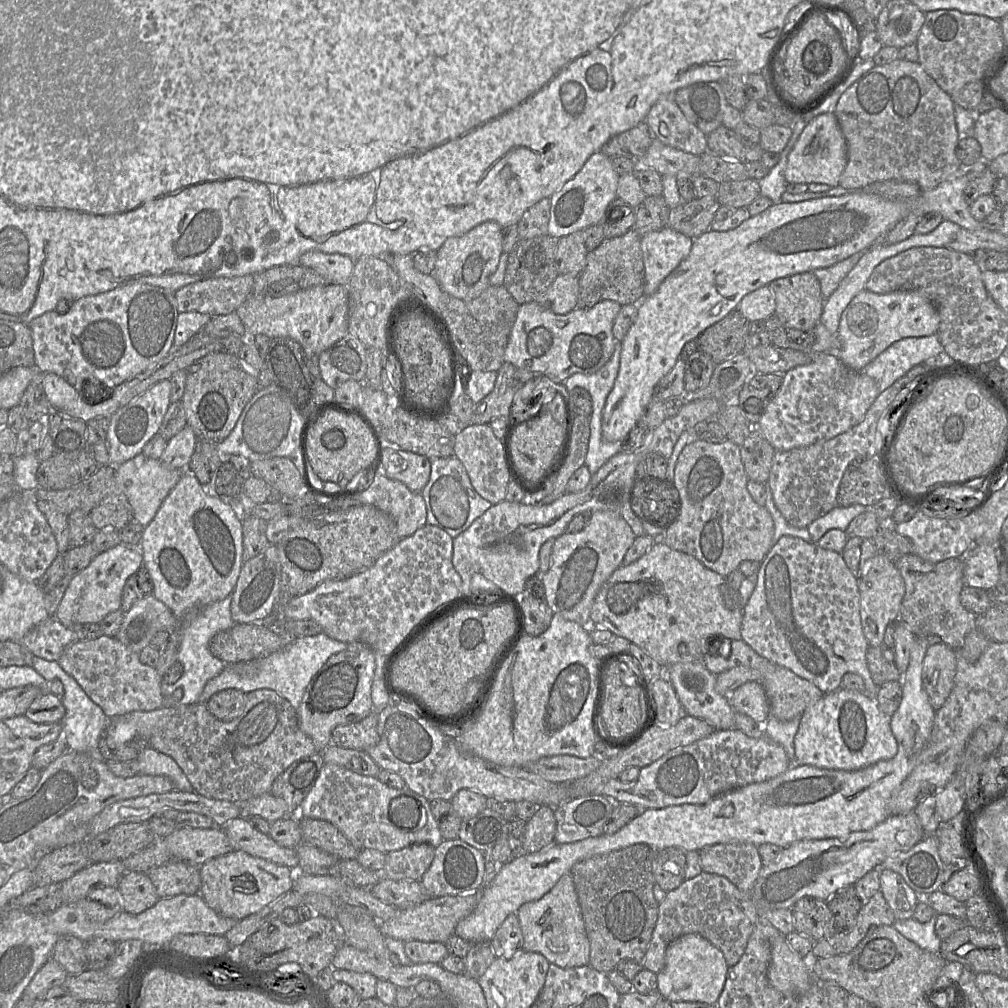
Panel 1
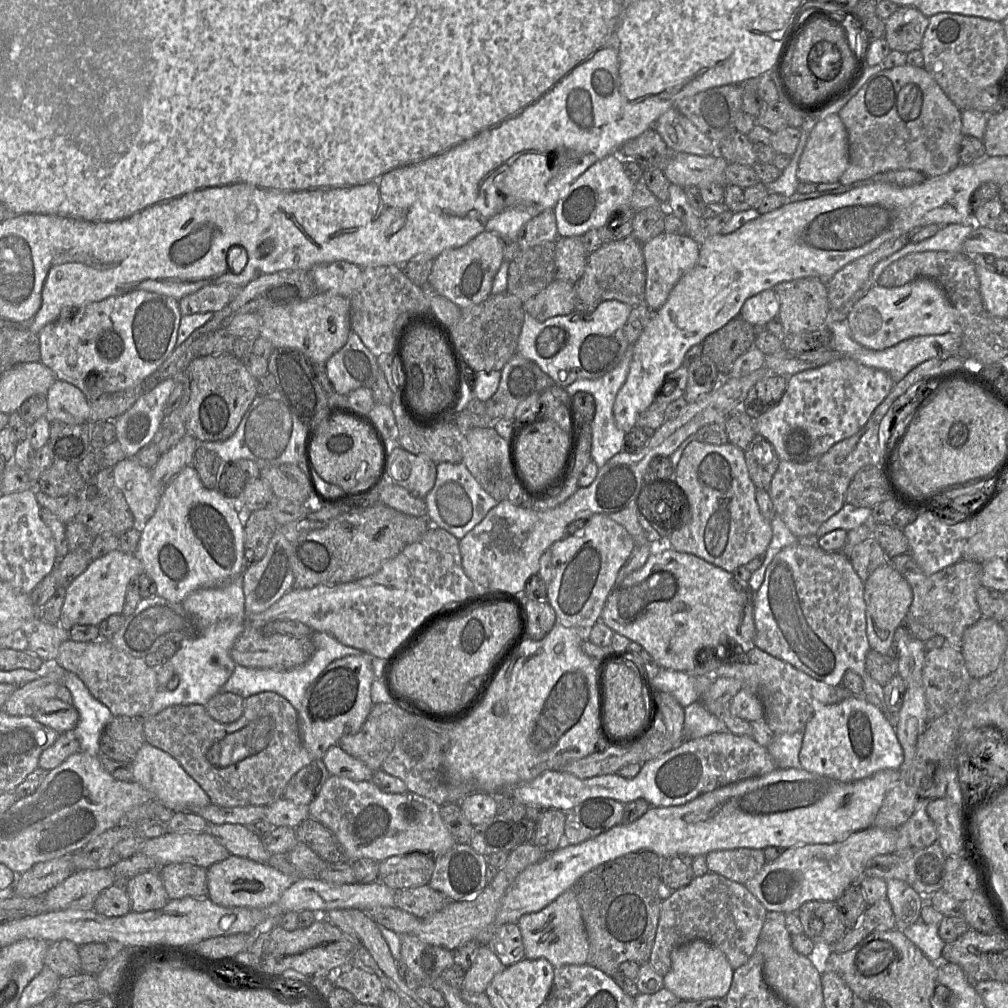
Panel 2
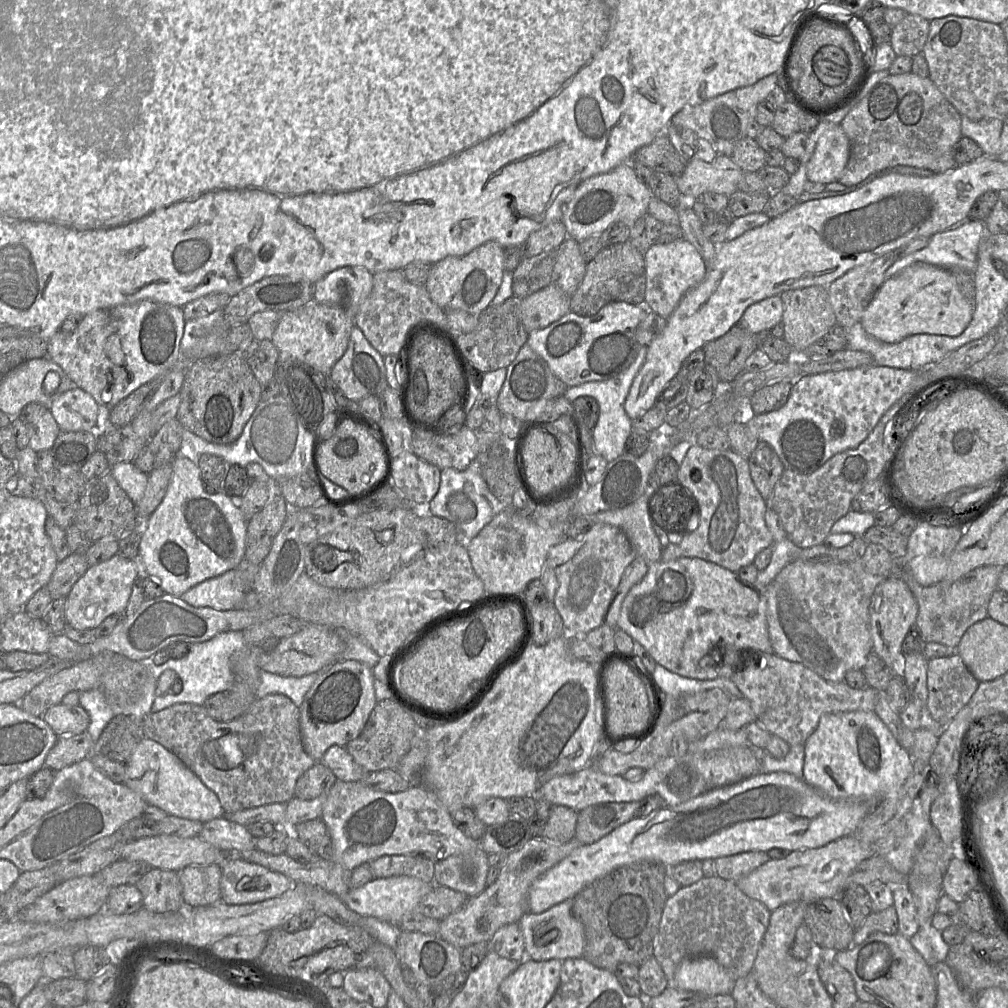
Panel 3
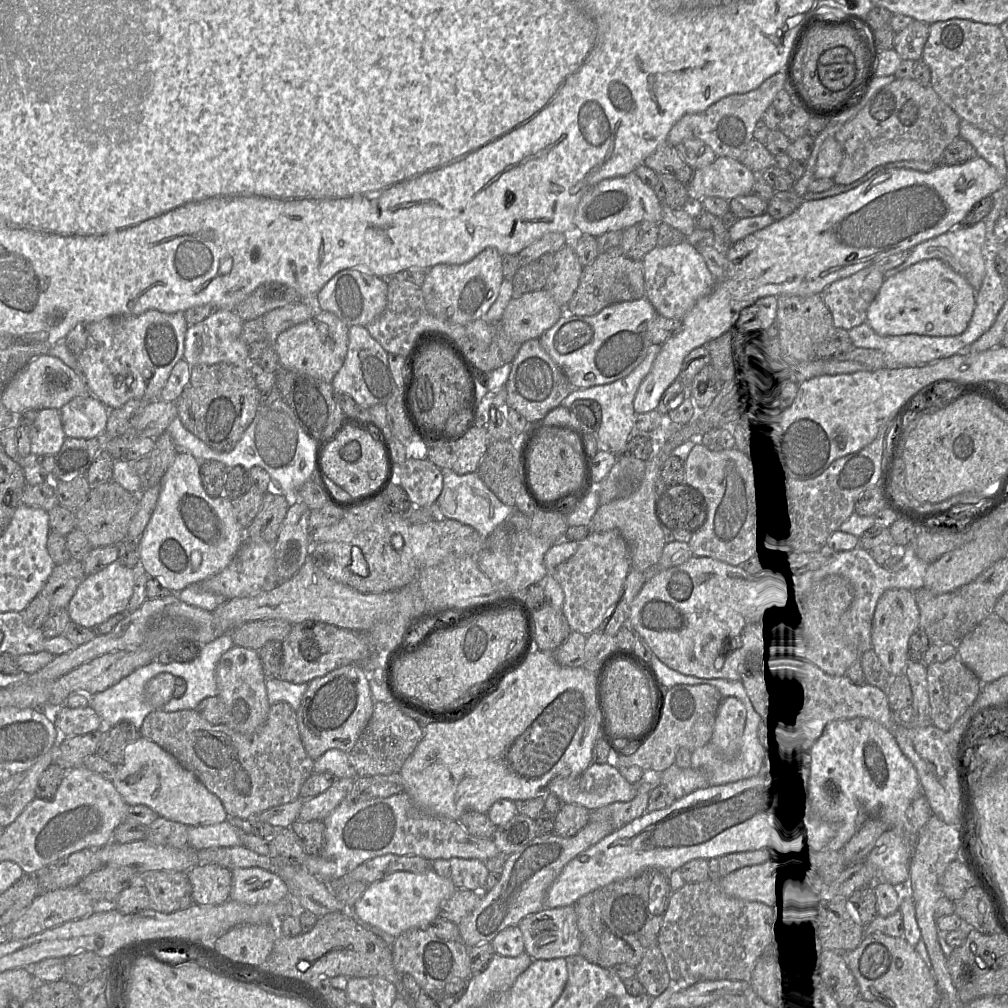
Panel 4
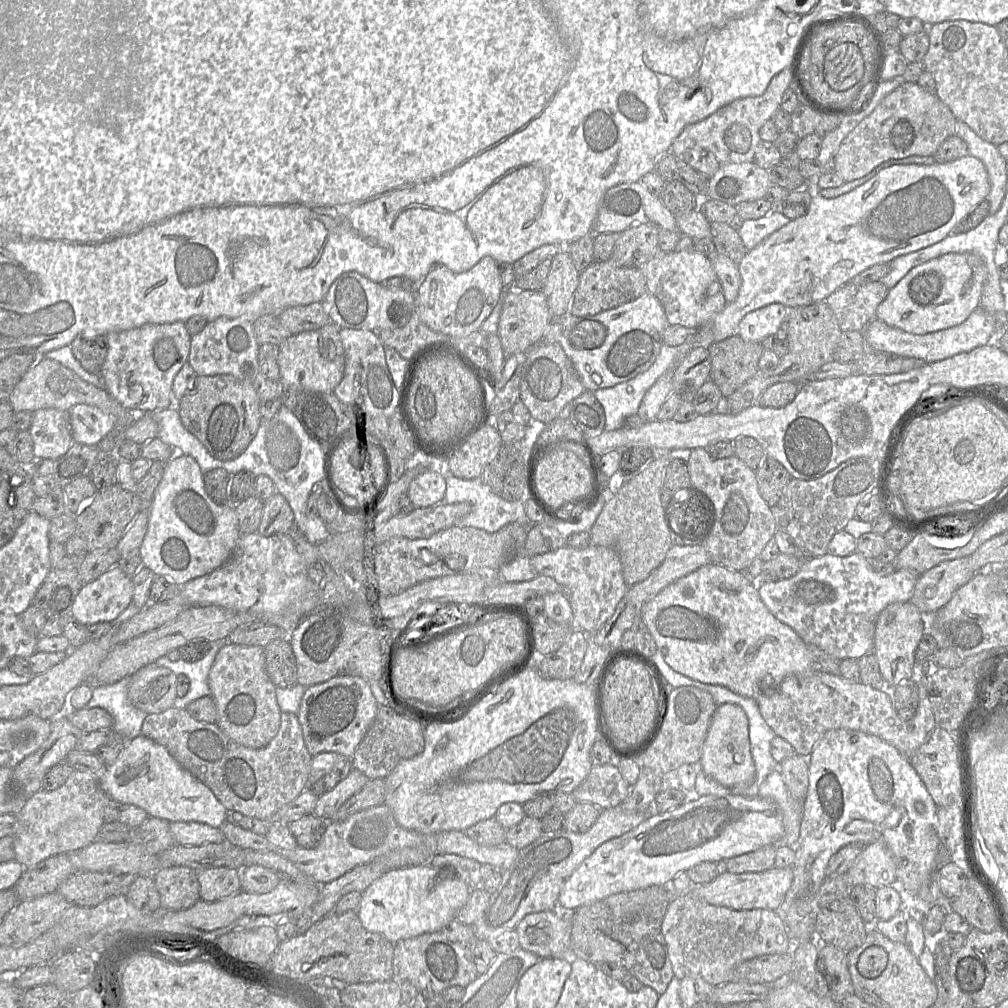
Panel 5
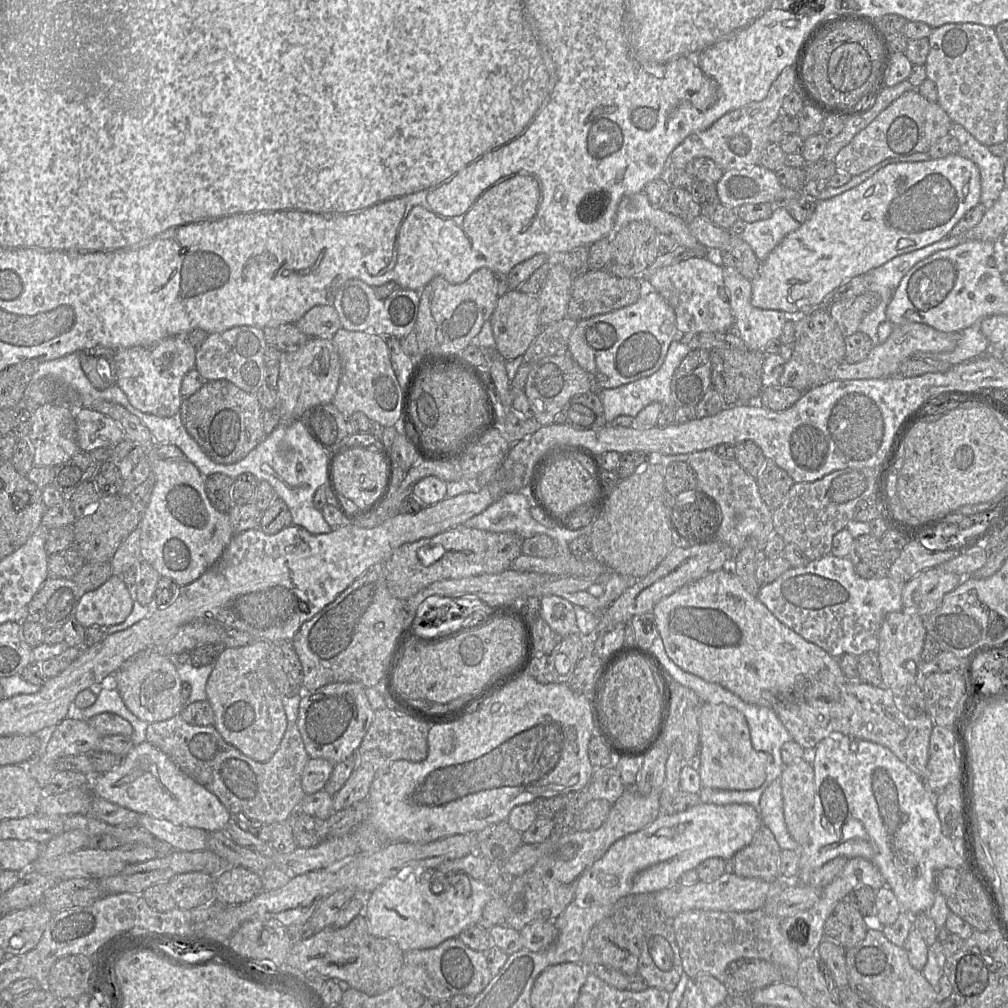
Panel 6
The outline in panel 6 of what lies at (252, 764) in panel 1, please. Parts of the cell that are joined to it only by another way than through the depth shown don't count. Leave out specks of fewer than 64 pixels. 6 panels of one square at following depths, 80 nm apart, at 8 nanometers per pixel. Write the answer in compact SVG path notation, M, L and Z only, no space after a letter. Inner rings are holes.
M180 714L148 724L146 741L168 755L189 777L212 792L230 814L244 814L264 824L287 822L305 793L301 777L309 760L296 723L288 722L281 743L267 762L257 762L227 743L213 726L186 722Z

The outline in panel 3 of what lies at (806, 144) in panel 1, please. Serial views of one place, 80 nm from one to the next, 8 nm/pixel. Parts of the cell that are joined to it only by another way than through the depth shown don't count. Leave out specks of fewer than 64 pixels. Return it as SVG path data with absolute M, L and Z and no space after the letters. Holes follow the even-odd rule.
M841 125L829 127L817 141L807 163L807 179L829 184L838 181L850 156L850 142Z

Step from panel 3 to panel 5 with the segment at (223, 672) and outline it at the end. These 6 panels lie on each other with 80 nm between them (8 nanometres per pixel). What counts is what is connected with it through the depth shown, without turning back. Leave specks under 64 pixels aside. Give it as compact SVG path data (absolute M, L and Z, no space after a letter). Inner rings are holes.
M227 640L210 641L210 650L200 660L189 661L171 661L166 656L158 658L155 662L161 667L168 668L176 676L185 675L189 679L189 690L183 697L177 697L173 707L176 709L185 709L191 702L205 696L210 696L208 685L208 675L214 664L216 655Z

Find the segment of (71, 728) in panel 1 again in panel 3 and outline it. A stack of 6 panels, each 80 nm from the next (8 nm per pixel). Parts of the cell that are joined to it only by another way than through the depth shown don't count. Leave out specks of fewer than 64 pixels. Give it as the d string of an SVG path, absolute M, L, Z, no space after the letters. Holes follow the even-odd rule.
M100 688L79 692L79 705L89 715L90 722L86 732L92 737L94 743L96 743L104 728L114 717L113 710L108 705L105 695Z

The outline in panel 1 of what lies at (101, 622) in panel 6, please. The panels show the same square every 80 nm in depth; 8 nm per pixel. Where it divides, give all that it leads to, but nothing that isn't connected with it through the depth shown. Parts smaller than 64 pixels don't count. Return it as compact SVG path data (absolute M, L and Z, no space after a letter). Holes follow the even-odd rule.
M120 543L97 553L85 569L72 577L54 617L75 632L87 624L100 624L107 615L121 610L126 580L136 574L142 566L143 555L138 547Z

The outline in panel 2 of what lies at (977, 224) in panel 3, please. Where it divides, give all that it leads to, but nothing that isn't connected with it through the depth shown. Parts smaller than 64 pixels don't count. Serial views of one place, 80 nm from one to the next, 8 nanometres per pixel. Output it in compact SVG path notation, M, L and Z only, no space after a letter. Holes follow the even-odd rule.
M975 222L972 224L948 224L942 226L940 230L932 237L918 242L908 243L902 249L895 252L888 258L880 261L872 270L871 275L865 282L864 286L856 292L853 298L841 309L831 309L827 315L830 322L840 322L846 320L848 312L852 306L862 298L867 291L876 284L880 274L893 262L903 258L904 256L926 251L945 251L945 252L962 252L963 244L973 229L979 227Z

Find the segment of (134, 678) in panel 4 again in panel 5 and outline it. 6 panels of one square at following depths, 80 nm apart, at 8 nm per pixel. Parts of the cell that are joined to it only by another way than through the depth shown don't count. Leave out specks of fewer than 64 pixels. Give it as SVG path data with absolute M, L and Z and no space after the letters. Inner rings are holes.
M129 677L110 685L95 685L92 690L92 697L84 708L102 708L113 718L112 731L127 740L132 740L141 735L143 721L148 714L139 710L128 699Z

